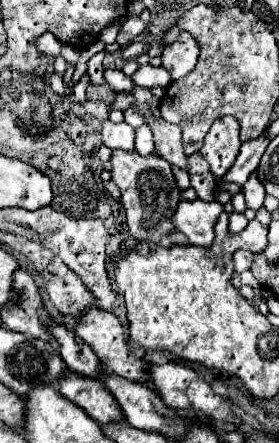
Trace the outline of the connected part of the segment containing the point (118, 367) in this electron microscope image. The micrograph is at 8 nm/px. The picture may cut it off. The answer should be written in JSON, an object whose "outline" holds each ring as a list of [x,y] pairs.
{"outline":[[[89,308],[89,310],[81,316],[81,320],[79,320],[77,328],[75,328],[75,334],[77,334],[83,342],[87,342],[87,344],[93,348],[93,352],[95,352],[95,354],[99,356],[99,360],[109,368],[111,374],[117,374],[117,376],[127,378],[127,380],[131,380],[131,382],[137,382],[137,380],[141,378],[141,374],[143,374],[143,364],[141,364],[141,360],[129,350],[129,344],[125,342],[125,330],[123,330],[121,322],[117,320],[117,316],[115,316],[113,312],[99,310],[99,308]]]}

